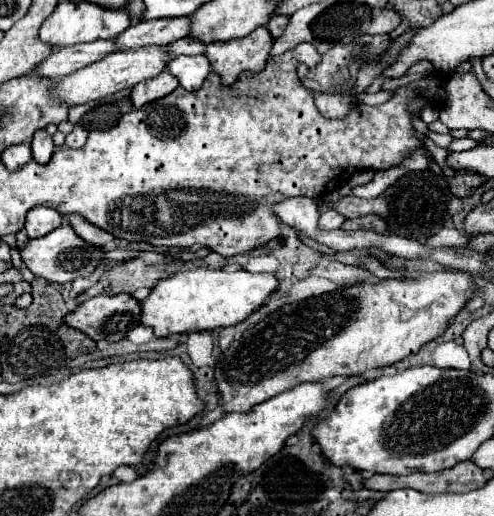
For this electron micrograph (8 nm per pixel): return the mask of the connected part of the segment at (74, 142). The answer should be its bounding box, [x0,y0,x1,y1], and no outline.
[65,127,87,149]

